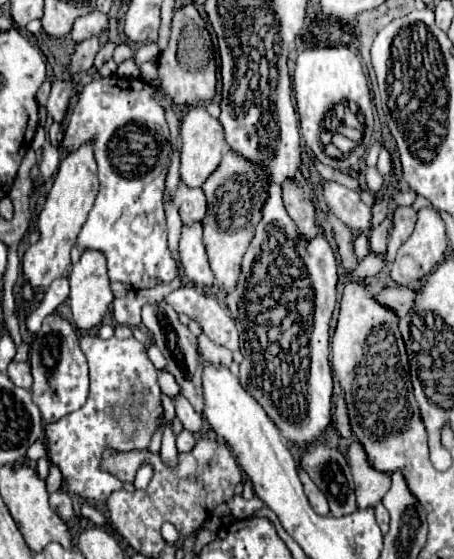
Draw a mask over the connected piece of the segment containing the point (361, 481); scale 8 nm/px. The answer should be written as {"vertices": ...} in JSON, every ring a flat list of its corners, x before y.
{"vertices":[[353,442,349,448,349,468,355,482,357,508,375,508,391,486,389,476,371,468,359,442]]}

